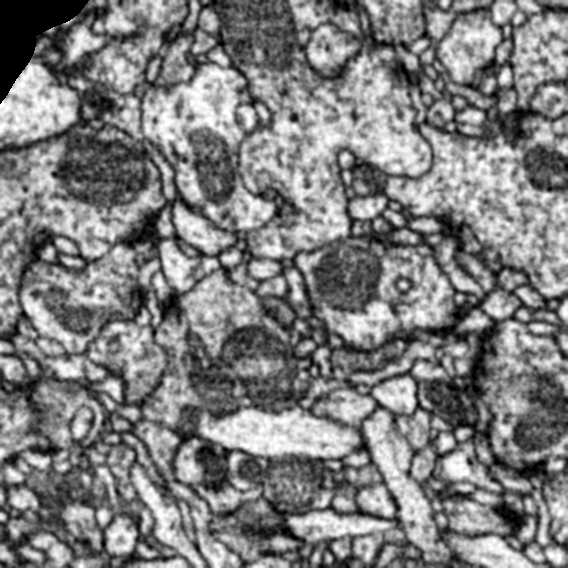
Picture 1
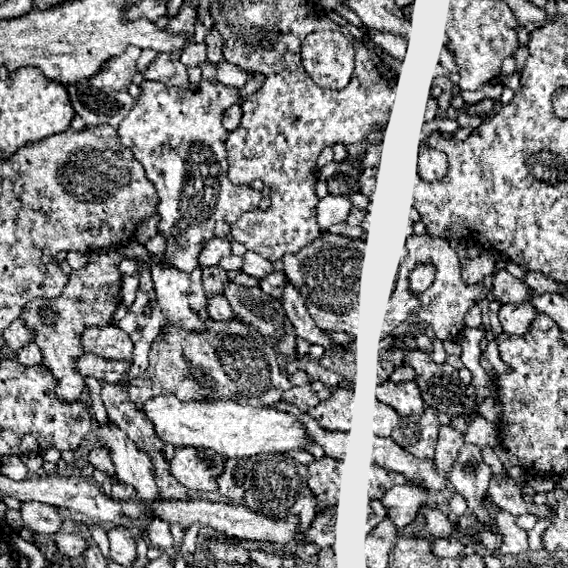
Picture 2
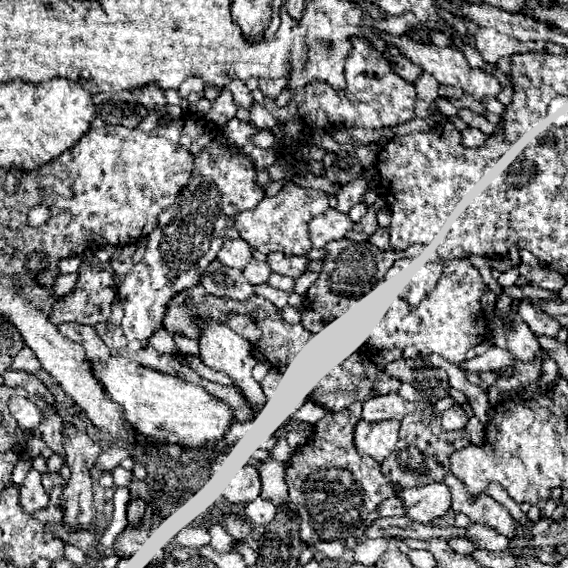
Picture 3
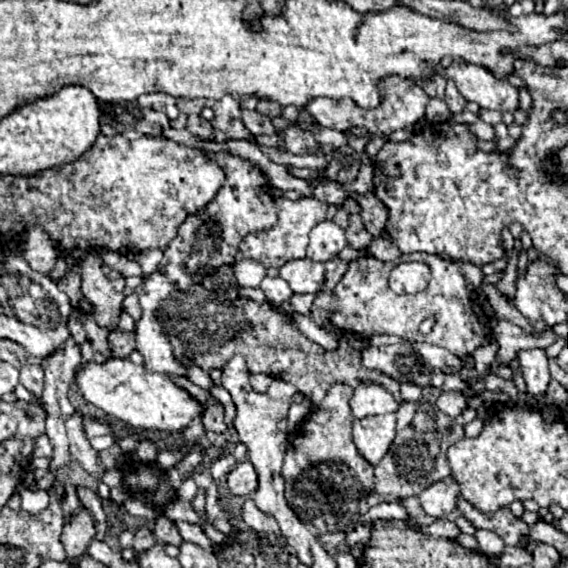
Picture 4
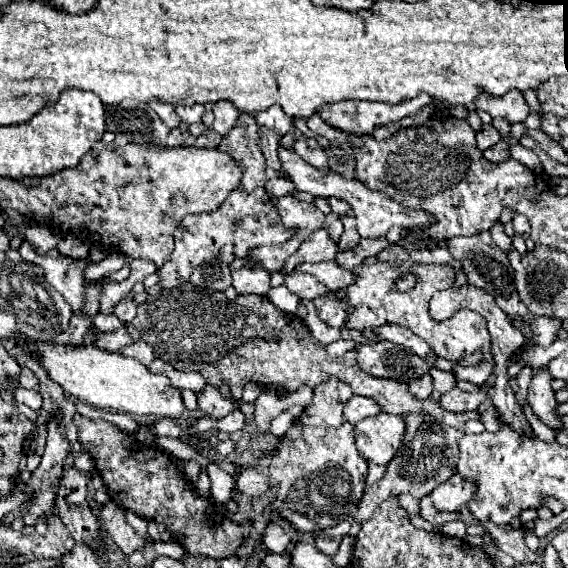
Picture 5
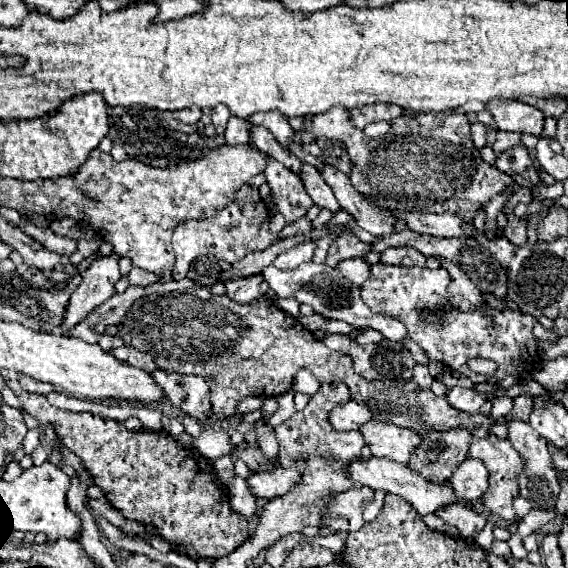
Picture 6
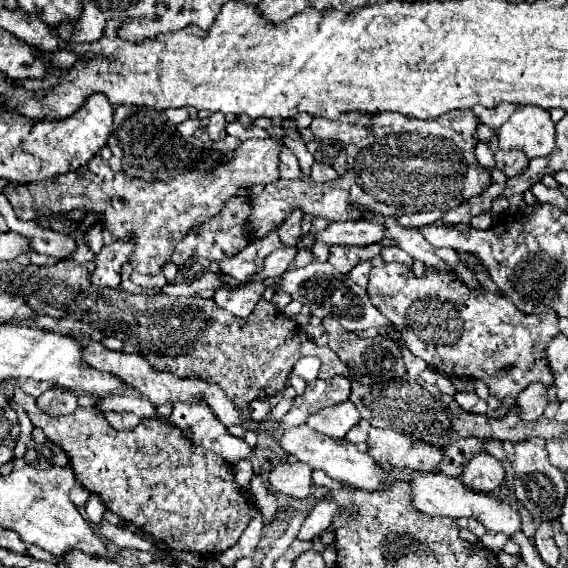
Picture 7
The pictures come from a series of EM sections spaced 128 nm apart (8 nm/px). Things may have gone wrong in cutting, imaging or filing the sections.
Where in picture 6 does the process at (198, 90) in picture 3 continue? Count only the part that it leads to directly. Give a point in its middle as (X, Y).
(189, 116)

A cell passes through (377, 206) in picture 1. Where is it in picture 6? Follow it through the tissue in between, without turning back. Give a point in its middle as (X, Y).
(295, 257)

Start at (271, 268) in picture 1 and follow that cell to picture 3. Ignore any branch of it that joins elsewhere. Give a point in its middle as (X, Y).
(282, 264)

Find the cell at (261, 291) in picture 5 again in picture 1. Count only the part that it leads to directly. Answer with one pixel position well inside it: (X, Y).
(196, 230)

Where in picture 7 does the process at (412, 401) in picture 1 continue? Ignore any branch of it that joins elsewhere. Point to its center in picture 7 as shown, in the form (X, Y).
(335, 422)

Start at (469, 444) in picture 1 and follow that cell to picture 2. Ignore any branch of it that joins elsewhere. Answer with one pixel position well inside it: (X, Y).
(509, 498)

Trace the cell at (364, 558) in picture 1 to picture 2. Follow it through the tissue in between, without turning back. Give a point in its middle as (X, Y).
(375, 550)

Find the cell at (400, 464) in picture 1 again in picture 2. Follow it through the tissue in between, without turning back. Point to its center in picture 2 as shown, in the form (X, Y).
(438, 524)

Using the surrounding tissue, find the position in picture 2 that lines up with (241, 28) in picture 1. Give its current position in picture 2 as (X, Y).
(236, 28)

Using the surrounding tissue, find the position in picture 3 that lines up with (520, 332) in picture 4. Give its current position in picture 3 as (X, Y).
(522, 334)

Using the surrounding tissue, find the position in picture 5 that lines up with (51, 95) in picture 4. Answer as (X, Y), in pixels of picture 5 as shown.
(51, 95)

